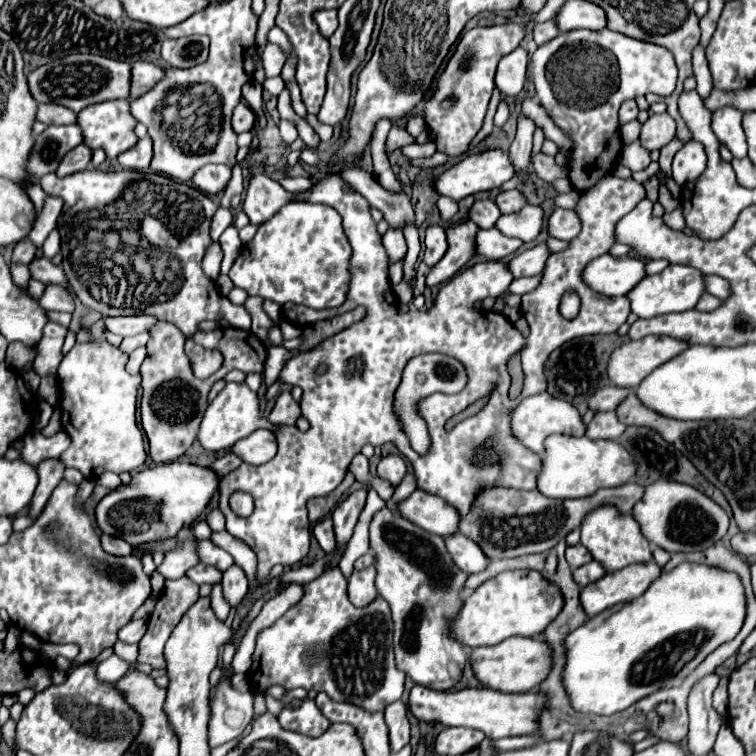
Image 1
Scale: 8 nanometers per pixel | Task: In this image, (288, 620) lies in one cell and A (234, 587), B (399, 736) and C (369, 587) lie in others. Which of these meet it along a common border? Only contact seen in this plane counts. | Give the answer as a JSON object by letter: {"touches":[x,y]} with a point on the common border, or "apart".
{"A":"apart","B":{"touches":[391,703]},"C":{"touches":[351,602]}}

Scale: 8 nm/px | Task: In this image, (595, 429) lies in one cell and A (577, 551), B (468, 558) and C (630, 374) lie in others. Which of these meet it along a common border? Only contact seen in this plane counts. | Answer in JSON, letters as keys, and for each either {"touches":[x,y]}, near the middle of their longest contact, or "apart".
{"A":"apart","B":"apart","C":"apart"}

